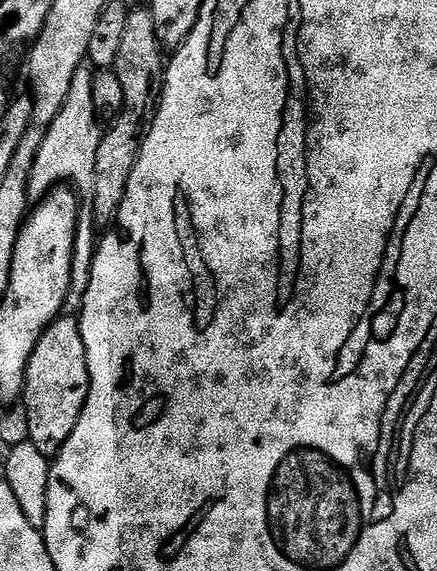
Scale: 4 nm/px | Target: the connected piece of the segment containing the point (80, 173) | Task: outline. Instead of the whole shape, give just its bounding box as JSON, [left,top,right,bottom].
[28,66,101,198]

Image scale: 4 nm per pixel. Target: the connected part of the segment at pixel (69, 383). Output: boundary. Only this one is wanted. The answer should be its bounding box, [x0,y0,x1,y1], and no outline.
[22,314,88,458]

